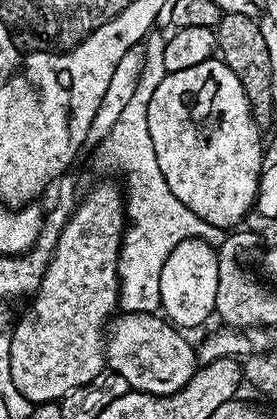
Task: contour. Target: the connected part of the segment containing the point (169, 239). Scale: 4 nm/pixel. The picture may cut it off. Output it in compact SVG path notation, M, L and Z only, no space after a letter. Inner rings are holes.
M147 35L144 41L146 65L140 74L139 85L133 97L125 104L120 118L112 125L106 138L97 145L98 160L106 168L119 172L126 179L124 183L124 211L126 227L122 230L122 249L118 255L118 302L122 312L153 312L161 309L160 274L172 250L186 239L200 238L210 245L217 245L223 239L223 229L204 222L164 182L160 174L160 162L156 162L156 150L152 147L152 134L148 134L148 102L156 86L164 79L163 37Z

